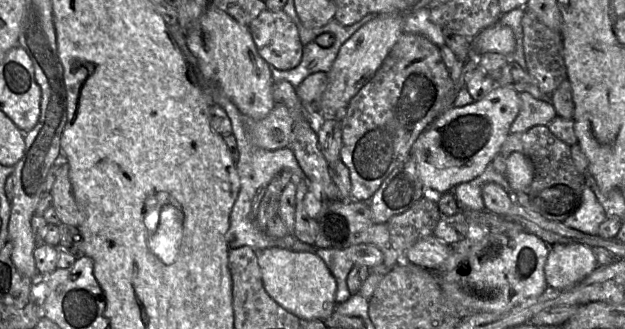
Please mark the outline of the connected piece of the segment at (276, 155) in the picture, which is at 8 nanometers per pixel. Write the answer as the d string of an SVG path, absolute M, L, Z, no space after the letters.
M213 90L211 95L214 104L219 104L225 109L231 121L232 134L235 136L238 148L236 170L240 179L240 190L230 213L229 228L226 233L226 240L229 249L248 246L256 252L257 250L268 247L287 248L300 252L313 251L315 249L314 245L309 245L299 241L293 236L293 234L287 233L284 237L272 238L265 233L265 230L260 229L256 224L258 208L262 196L268 184L279 171L289 170L292 174L291 182L297 183L300 180L305 180L304 173L294 156L293 151L290 147L277 150L266 150L255 146L245 127L245 116L241 114L234 103L219 90Z

